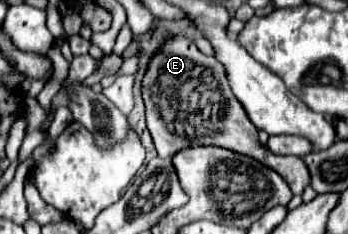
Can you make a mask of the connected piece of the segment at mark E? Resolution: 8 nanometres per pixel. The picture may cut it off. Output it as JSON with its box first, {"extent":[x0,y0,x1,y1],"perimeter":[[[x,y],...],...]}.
{"extent":[141,34,311,196],"perimeter":[[[175,34],[163,40],[161,48],[147,64],[141,88],[147,128],[161,158],[171,158],[171,154],[175,154],[175,150],[183,150],[183,146],[223,146],[251,156],[279,172],[297,196],[301,196],[305,186],[309,186],[311,176],[307,174],[303,158],[273,154],[259,142],[255,126],[247,118],[243,106],[235,102],[231,88],[227,86],[223,66],[219,66],[213,56],[201,54],[189,38]]]}

